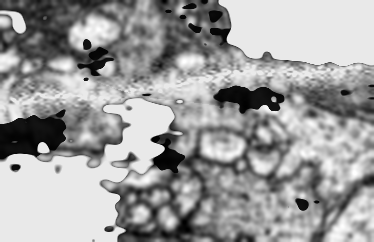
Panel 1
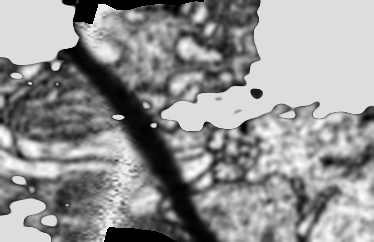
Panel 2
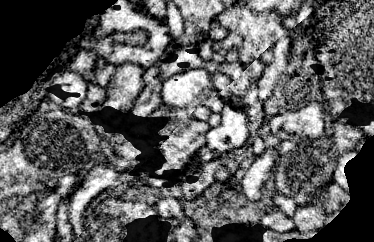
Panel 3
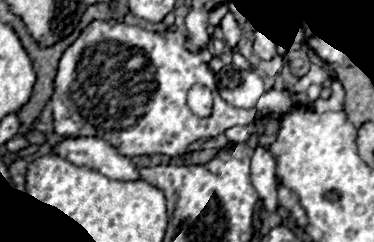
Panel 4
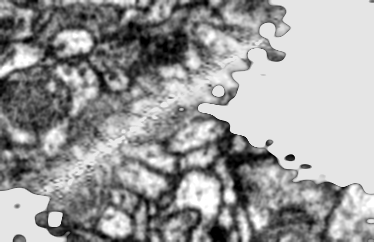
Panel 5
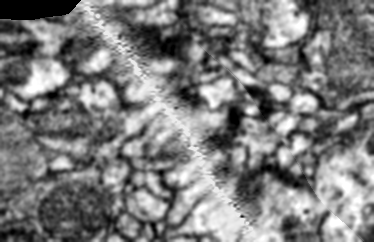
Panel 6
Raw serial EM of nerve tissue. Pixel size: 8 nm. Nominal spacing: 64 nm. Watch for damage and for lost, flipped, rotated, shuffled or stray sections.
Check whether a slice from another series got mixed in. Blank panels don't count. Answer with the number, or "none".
4

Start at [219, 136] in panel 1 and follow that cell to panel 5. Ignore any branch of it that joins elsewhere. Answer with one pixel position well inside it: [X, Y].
[199, 133]

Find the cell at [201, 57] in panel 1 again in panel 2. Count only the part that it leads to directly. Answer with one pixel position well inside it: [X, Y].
[181, 81]

